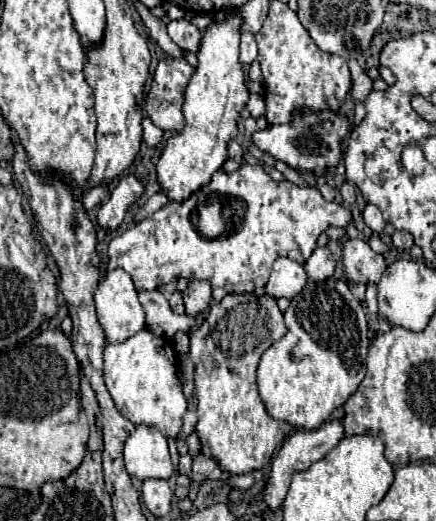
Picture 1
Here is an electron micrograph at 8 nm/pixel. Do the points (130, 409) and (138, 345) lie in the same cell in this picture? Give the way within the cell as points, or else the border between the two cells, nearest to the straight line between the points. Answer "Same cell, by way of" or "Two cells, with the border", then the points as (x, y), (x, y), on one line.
Same cell, by way of (129, 404), (141, 369)

